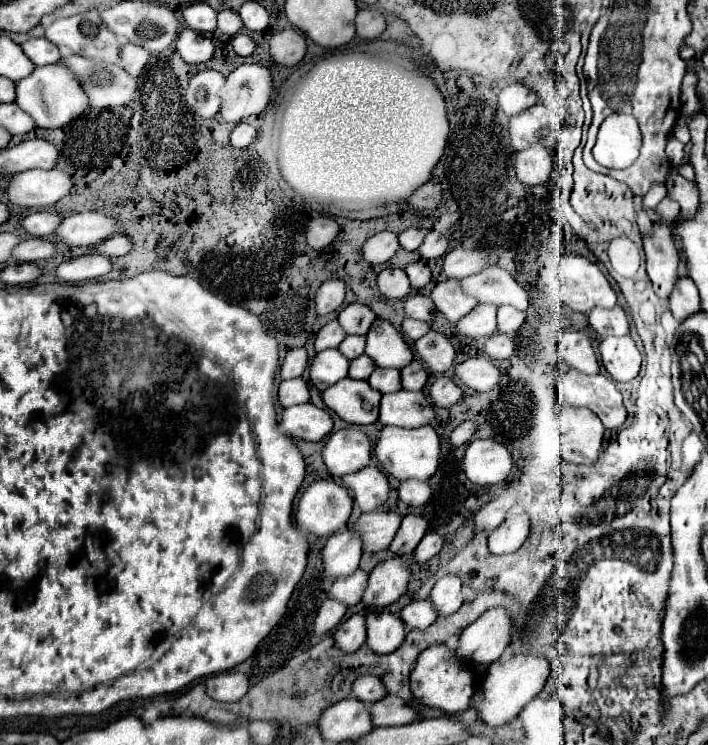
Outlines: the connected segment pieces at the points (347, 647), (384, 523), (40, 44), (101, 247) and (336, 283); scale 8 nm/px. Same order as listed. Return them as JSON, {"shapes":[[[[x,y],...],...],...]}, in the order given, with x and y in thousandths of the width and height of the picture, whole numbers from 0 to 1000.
{"shapes":[[[[501,823],[496,826],[484,839],[476,842],[473,847],[473,863],[487,874],[487,877],[499,877],[504,874],[513,863],[516,863],[516,826]]],[[[524,686],[513,689],[504,702],[501,713],[507,713],[513,723],[513,740],[541,740],[552,732],[564,705],[566,705],[566,691],[555,686]]],[[[64,50],[35,55],[35,66],[32,66],[32,68],[38,71],[38,77],[41,77],[49,87],[72,87],[72,85],[83,85],[83,79],[86,79],[81,60],[75,60],[75,58],[66,55]]],[[[165,315],[160,321],[151,321],[145,326],[137,329],[137,340],[148,340],[154,345],[168,345],[168,342],[179,342],[188,334],[188,323],[177,315]]],[[[465,374],[459,377],[451,388],[448,388],[448,399],[445,399],[445,409],[448,409],[448,420],[459,423],[473,417],[487,401],[487,380],[482,374]]]]}

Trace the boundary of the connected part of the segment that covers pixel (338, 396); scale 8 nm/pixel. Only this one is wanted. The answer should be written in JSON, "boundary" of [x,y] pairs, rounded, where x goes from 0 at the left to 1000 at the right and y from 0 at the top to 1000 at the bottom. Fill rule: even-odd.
{"boundary":[[[487,506],[476,511],[456,525],[456,538],[484,565],[499,570],[521,570],[535,562],[538,528],[510,509]]]}

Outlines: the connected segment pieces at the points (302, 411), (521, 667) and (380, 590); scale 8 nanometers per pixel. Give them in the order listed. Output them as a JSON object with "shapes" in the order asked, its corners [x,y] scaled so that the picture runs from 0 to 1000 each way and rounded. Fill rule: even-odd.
{"shapes":[[[[442,541],[414,544],[400,552],[394,576],[417,589],[428,592],[453,592],[470,576],[470,562],[459,549],[445,546]]],[[[725,879],[719,885],[705,885],[688,895],[685,911],[679,917],[679,938],[671,938],[671,952],[677,954],[677,962],[694,973],[705,976],[716,968],[722,968],[733,954],[764,930],[773,909],[775,909],[775,885],[764,879]]],[[[581,745],[538,753],[521,769],[521,783],[513,807],[524,815],[547,815],[558,809],[575,793],[581,777],[581,756],[583,756]]]]}

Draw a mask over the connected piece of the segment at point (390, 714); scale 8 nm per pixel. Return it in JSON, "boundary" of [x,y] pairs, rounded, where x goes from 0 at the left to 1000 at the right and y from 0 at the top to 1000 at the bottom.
{"boundary":[[[547,933],[524,946],[524,962],[527,962],[527,973],[532,976],[558,976],[558,973],[578,973],[589,968],[592,957],[586,949],[575,946],[566,936]]]}

